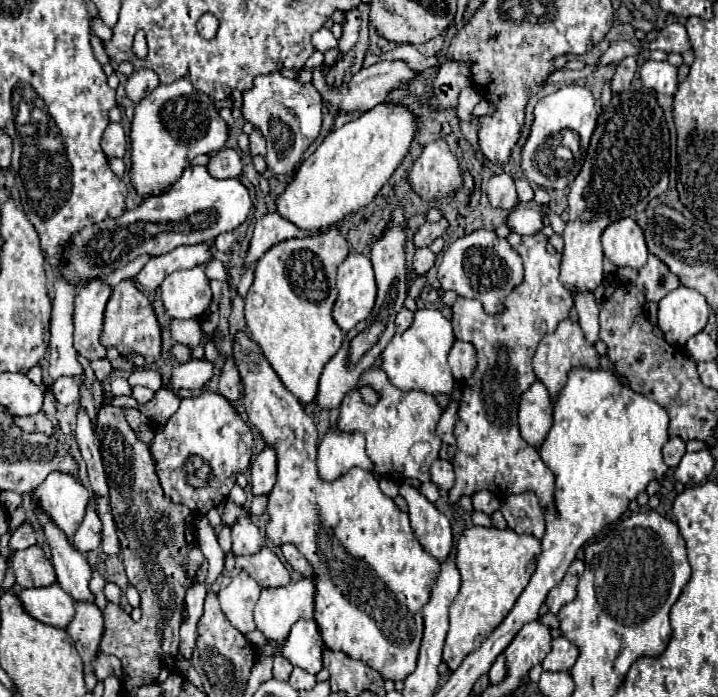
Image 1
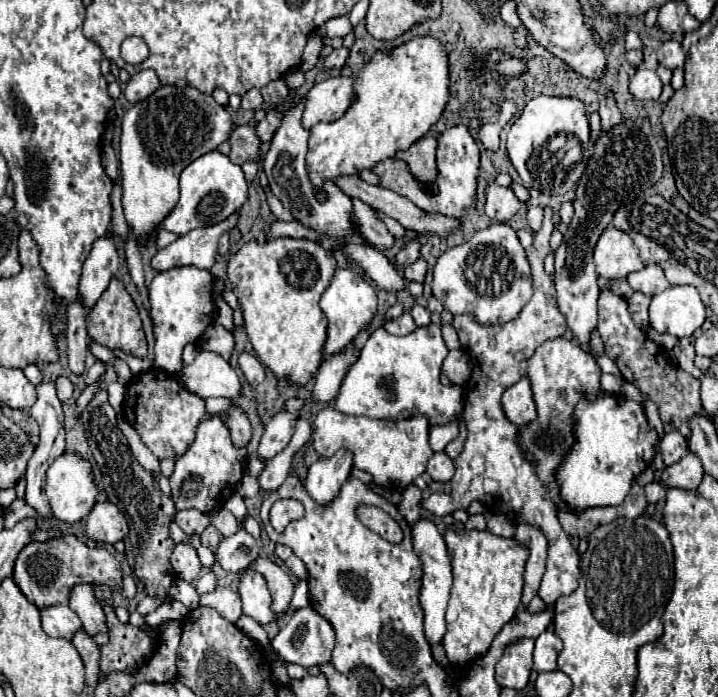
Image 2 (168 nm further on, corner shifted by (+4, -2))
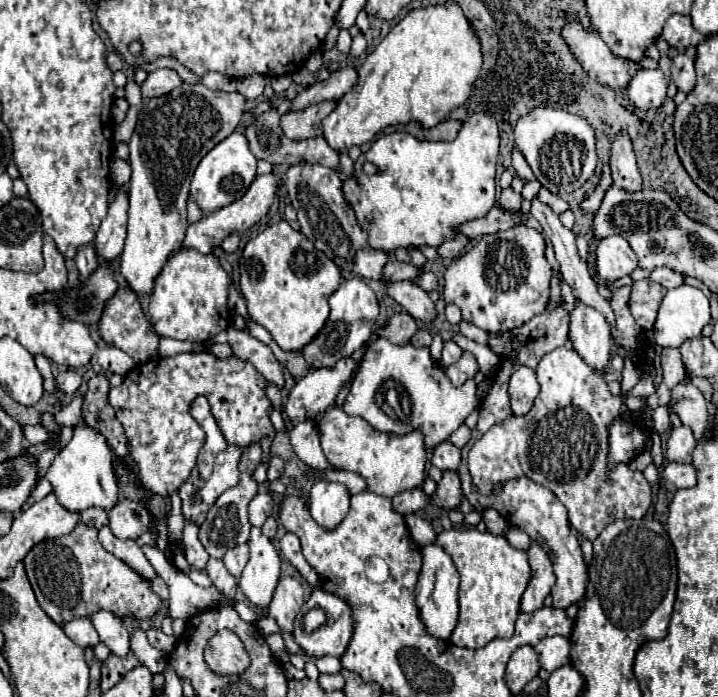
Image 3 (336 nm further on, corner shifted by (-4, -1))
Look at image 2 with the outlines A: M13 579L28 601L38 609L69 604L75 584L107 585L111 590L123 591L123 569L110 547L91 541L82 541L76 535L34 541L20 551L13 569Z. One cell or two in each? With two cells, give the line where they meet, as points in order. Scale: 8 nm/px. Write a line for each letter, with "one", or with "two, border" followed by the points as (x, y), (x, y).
A: one

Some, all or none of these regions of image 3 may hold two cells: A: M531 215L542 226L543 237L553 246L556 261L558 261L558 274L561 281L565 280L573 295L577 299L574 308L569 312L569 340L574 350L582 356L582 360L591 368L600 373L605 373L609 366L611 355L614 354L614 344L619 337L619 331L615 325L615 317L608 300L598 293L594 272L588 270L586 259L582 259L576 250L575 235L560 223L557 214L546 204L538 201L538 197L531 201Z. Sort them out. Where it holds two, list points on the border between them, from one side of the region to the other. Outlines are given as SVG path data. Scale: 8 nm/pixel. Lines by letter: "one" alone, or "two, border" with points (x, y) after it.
A: two, border (577, 299), (592, 305), (603, 315), (615, 340)

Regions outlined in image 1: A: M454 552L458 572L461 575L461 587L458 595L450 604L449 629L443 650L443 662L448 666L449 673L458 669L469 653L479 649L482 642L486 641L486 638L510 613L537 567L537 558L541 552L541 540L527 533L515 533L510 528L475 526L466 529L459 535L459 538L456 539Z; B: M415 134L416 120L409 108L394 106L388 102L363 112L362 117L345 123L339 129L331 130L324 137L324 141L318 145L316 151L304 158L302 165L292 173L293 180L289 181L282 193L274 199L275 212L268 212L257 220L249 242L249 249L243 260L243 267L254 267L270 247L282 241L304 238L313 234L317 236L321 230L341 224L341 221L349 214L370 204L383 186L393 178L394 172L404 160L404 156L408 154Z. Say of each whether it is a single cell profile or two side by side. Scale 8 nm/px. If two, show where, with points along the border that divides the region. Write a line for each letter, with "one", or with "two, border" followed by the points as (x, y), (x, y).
A: one
B: two, border (275, 212), (299, 228), (319, 231)

